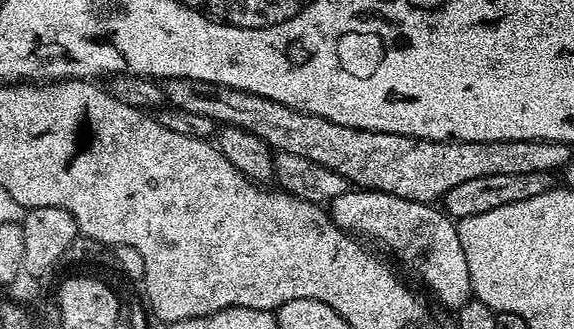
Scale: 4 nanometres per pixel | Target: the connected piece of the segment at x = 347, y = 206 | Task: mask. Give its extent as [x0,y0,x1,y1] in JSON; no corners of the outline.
[328,189,472,311]

